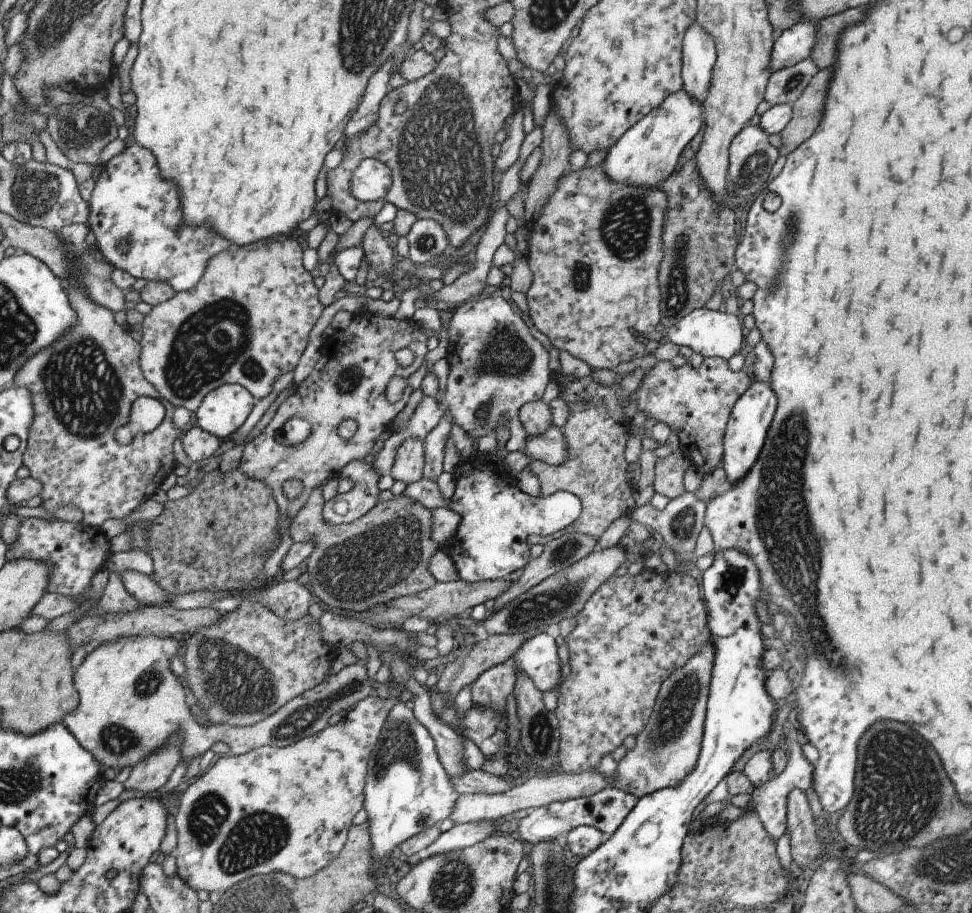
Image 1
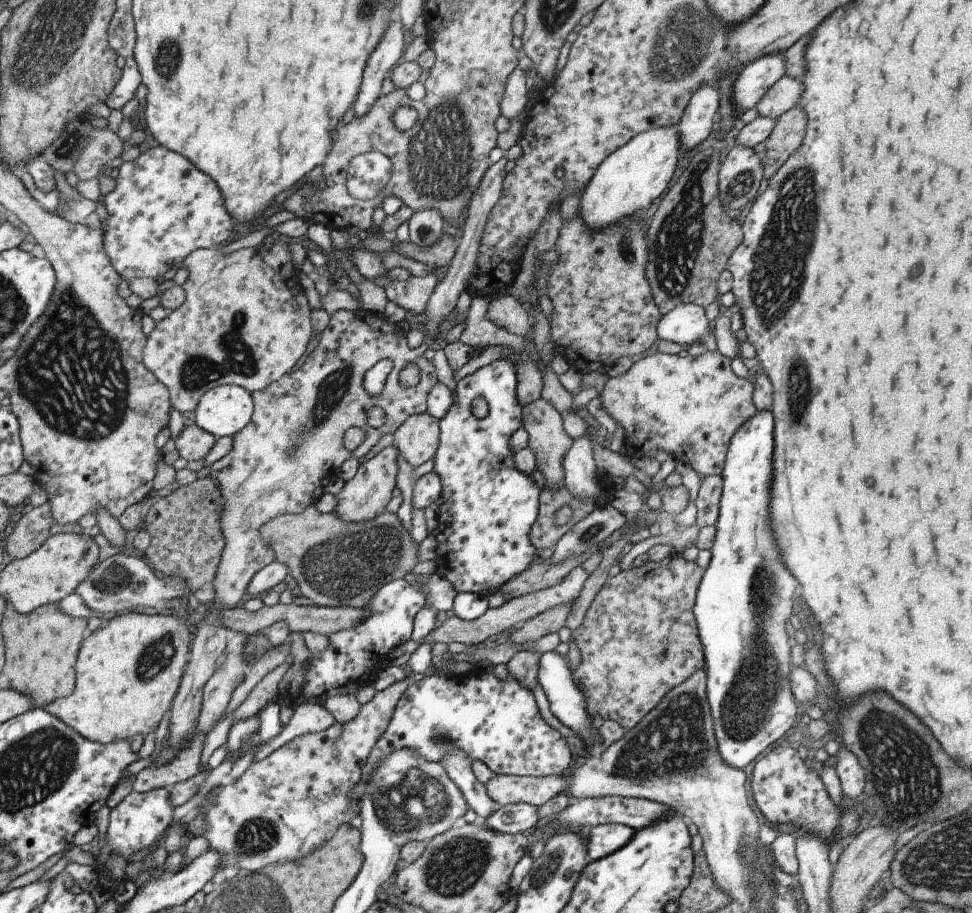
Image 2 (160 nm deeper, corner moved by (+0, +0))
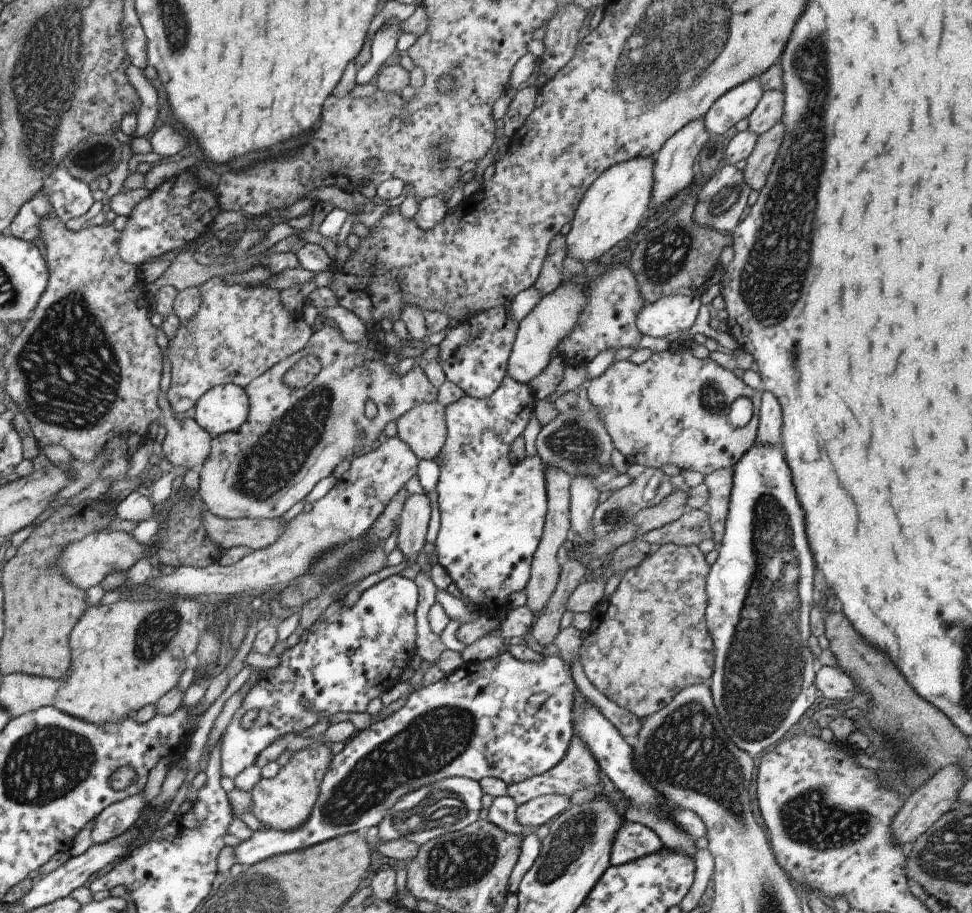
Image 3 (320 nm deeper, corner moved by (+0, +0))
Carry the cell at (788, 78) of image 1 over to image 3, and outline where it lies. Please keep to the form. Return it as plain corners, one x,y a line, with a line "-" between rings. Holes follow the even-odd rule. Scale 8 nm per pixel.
770,90
763,92
759,102
747,117
748,127
746,130
757,137
779,122
782,113
782,100
781,91

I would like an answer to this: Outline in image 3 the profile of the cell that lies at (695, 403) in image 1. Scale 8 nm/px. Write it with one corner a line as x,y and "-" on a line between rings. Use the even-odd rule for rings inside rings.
684,348
651,353
649,359
641,364
628,359
615,361
585,387
587,398
596,408
598,419
605,425
612,445
628,464
659,469
669,463
683,471
699,472
705,476
717,469
731,468
754,444
761,393
749,388
710,357
697,359
-
739,397
747,398
753,410
745,426
733,428
727,422
727,415
729,405

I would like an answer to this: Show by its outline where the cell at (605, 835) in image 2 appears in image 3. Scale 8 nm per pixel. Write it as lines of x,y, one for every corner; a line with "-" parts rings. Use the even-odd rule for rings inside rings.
624,820
617,829
610,850
611,866
633,862
663,848
659,837
646,826

